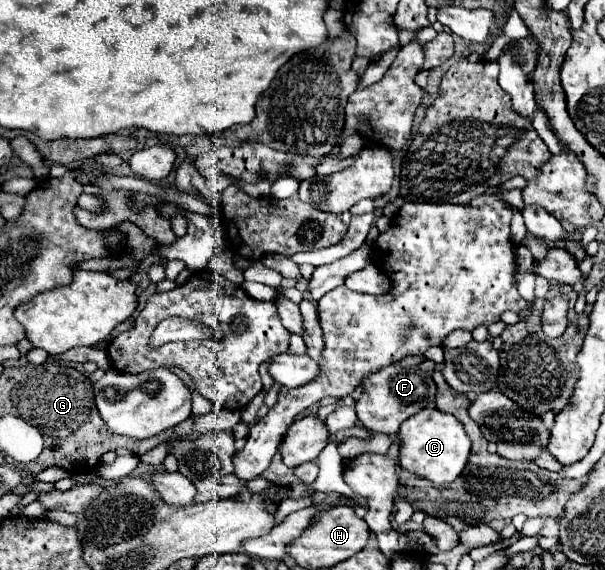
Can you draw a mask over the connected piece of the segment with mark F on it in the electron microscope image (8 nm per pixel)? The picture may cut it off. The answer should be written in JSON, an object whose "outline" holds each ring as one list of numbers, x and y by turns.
{"outline":[[391,364,367,376,363,382,363,394,357,400,357,416,361,424,373,432,397,434,401,424,411,416,435,402,435,384,429,372,423,372,419,366,399,366]]}

